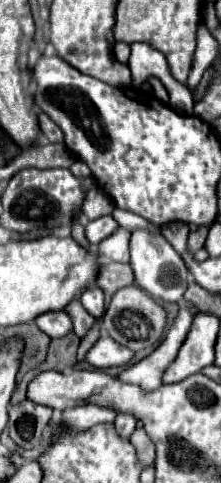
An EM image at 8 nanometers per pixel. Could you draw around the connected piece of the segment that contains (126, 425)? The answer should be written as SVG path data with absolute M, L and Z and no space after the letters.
M117 415L117 419L115 419L115 431L119 433L119 437L129 439L131 433L135 431L135 427L137 427L137 421L135 421L133 415Z

